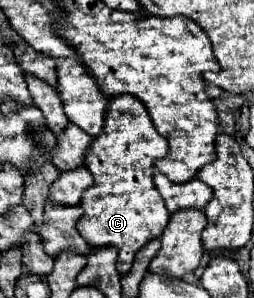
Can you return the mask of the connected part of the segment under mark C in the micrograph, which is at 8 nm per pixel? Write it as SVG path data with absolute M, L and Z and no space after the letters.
M127 94L109 98L103 134L99 134L99 138L95 138L91 142L91 146L85 154L85 168L93 176L93 186L89 190L85 190L81 196L81 208L85 212L79 218L77 230L89 242L91 248L99 248L99 246L109 244L109 246L115 246L119 250L119 258L117 258L119 274L129 272L137 250L141 246L145 246L147 242L159 238L169 222L169 212L165 208L165 202L159 196L157 188L151 186L153 184L153 164L155 164L155 160L163 158L165 154L167 154L167 138L157 134L143 102L139 102L137 98L131 98Z

